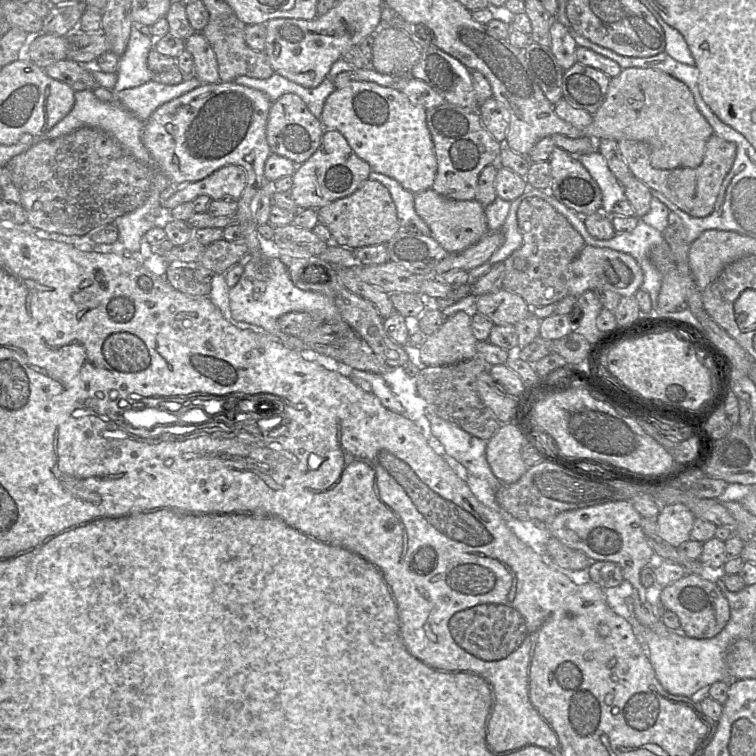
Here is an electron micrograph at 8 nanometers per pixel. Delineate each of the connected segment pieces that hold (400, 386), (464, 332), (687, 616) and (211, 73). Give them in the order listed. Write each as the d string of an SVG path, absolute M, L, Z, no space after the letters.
M402 366L388 368L382 377L404 407L407 418L416 422L425 415L427 403L417 392L416 377L408 376Z
M464 311L456 312L437 331L426 336L418 350L418 363L421 366L444 366L469 360L477 356L477 342L471 330L471 316Z
M686 574L662 589L660 602L674 612L680 622L680 631L689 638L710 639L718 635L730 619L728 600L715 583L716 574Z
M194 32L184 40L185 50L193 59L193 76L202 84L220 81L215 53L202 32Z

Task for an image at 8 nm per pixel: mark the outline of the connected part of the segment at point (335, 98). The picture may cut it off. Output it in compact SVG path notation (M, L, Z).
M352 80L346 87L335 89L326 99L320 120L325 129L340 132L354 153L367 162L372 171L396 180L413 194L431 189L437 171L433 141L426 123L426 109L414 105L398 89L375 82Z

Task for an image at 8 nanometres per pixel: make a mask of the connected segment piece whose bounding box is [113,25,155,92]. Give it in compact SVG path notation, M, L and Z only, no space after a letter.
M132 26L126 50L119 57L117 81L113 88L115 92L141 86L151 80L147 58L154 48L154 40Z

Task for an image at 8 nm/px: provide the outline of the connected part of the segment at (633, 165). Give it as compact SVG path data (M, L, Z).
M712 134L706 143L702 163L696 168L659 170L650 163L650 149L647 144L634 140L619 140L620 153L632 175L651 190L663 194L680 210L696 218L710 215L715 206L723 180L731 170L736 156L736 145Z

